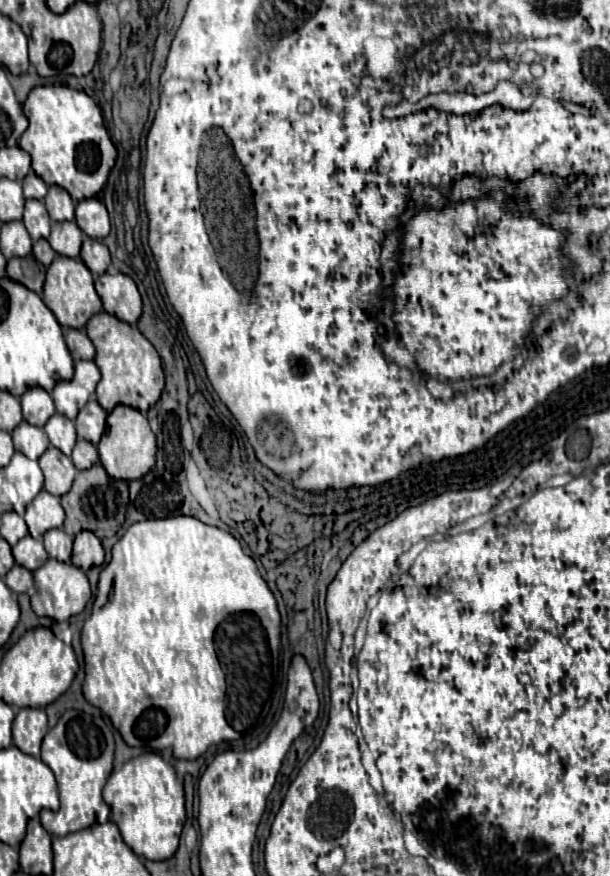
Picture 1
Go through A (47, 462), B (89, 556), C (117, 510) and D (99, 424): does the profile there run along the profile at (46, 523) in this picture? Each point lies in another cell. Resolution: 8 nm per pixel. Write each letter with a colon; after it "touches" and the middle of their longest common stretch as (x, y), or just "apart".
A: touches (51, 493)
B: apart
C: touches (64, 511)
D: apart

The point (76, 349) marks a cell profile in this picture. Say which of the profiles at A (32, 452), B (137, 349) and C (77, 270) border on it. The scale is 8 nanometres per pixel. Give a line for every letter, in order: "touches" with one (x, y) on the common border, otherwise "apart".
A: apart
B: touches (91, 343)
C: touches (74, 328)

